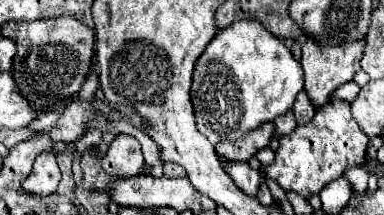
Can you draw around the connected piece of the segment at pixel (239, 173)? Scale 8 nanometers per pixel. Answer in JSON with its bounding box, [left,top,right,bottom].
[221,158,261,196]

